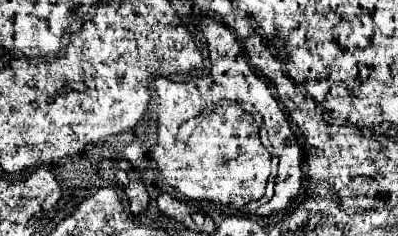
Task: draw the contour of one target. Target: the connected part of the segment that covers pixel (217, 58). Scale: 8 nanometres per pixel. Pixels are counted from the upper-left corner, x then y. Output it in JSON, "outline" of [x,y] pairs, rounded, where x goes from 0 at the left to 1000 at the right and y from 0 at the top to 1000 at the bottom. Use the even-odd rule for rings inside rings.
{"outline":[[[508,76],[503,102],[513,102],[503,119],[528,186],[528,322],[467,347],[397,331],[387,347],[397,398],[397,610],[387,619],[387,678],[397,678],[417,780],[447,780],[447,814],[472,839],[553,856],[628,924],[688,915],[704,881],[724,881],[759,797],[754,619],[673,356],[618,263],[598,153],[583,153],[583,127],[533,76]],[[658,585],[678,593],[678,627],[658,610]]]}

